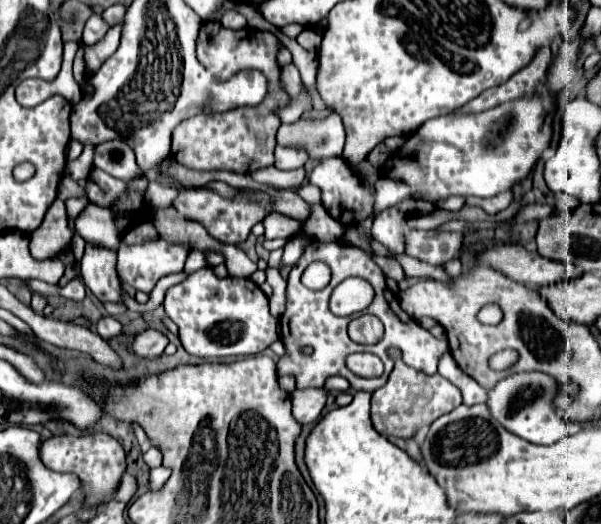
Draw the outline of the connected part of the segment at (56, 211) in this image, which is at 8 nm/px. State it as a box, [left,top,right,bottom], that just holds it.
[29,199,73,261]

